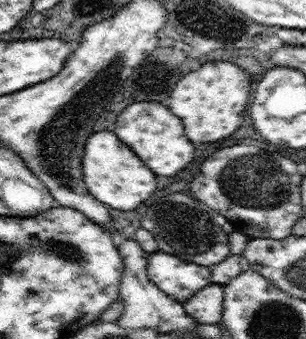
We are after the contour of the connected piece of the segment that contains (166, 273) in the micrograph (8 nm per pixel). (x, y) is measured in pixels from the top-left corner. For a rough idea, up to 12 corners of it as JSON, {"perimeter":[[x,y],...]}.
{"perimeter":[[159,250],[147,273],[181,304],[212,282],[211,268]]}

